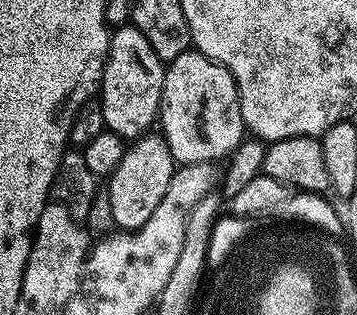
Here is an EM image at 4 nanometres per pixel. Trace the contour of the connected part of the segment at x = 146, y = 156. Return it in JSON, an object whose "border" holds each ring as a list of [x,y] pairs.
{"border":[[[144,133],[128,146],[121,157],[121,165],[109,176],[106,191],[109,201],[113,201],[113,221],[115,227],[125,231],[137,231],[149,217],[153,217],[153,209],[161,205],[161,197],[165,197],[165,189],[169,189],[169,181],[176,169],[175,158],[169,153],[169,145],[159,133]]]}

